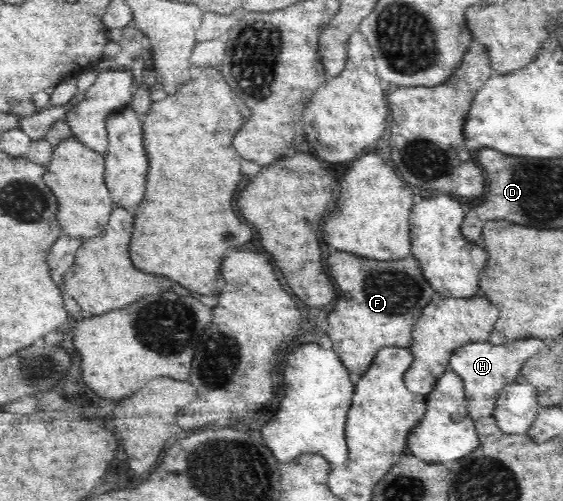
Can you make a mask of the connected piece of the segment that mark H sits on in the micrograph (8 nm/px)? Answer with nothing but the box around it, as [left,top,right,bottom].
[449,338,545,421]

